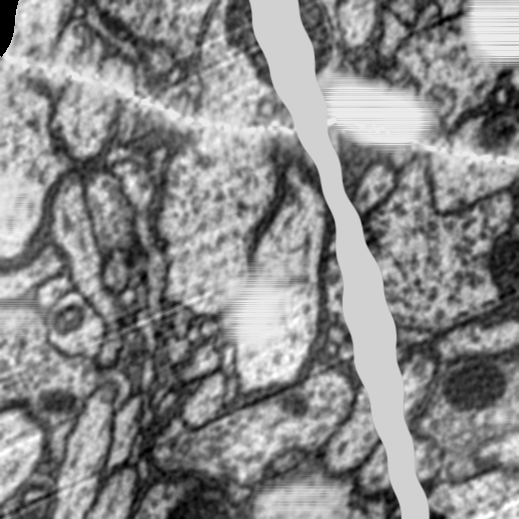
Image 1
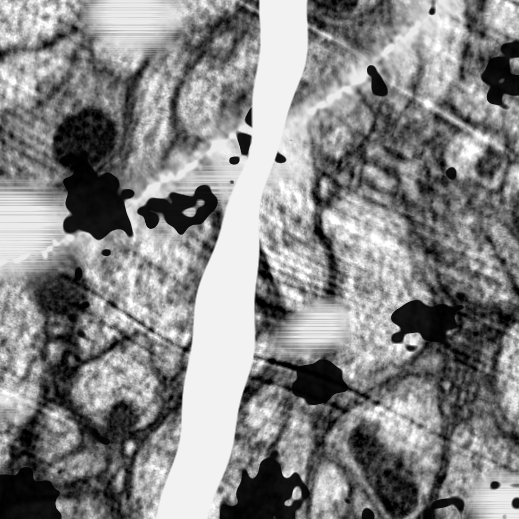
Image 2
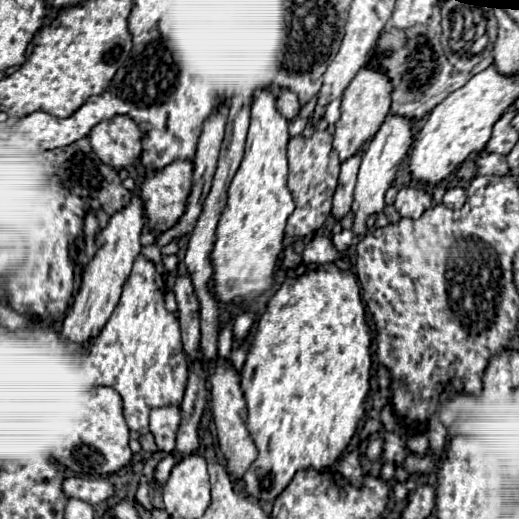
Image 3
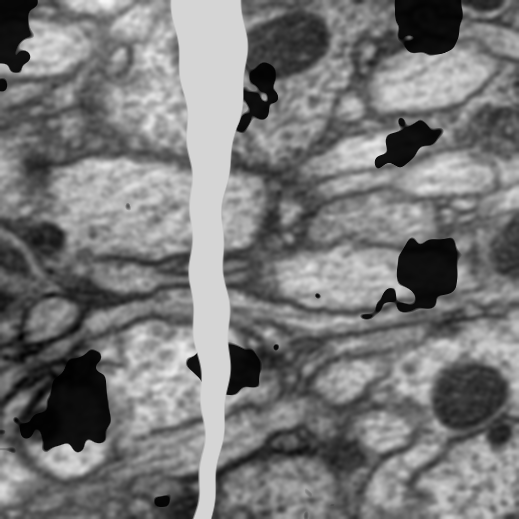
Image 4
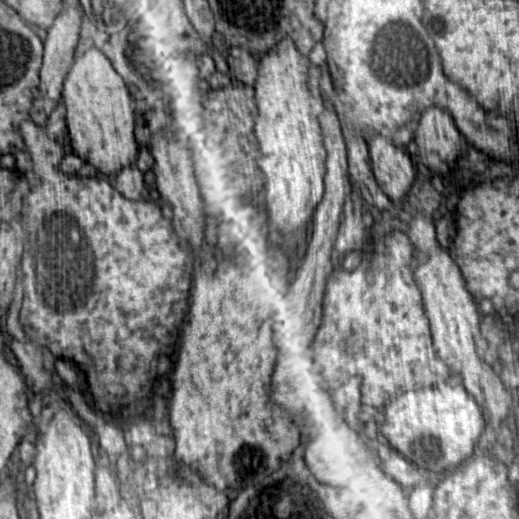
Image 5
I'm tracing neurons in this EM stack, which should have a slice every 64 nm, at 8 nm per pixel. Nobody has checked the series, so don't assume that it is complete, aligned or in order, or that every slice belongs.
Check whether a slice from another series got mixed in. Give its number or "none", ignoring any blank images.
none

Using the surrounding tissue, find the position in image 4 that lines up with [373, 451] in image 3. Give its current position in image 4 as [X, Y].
[73, 135]

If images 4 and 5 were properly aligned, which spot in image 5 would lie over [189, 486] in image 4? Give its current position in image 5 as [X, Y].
[486, 311]

